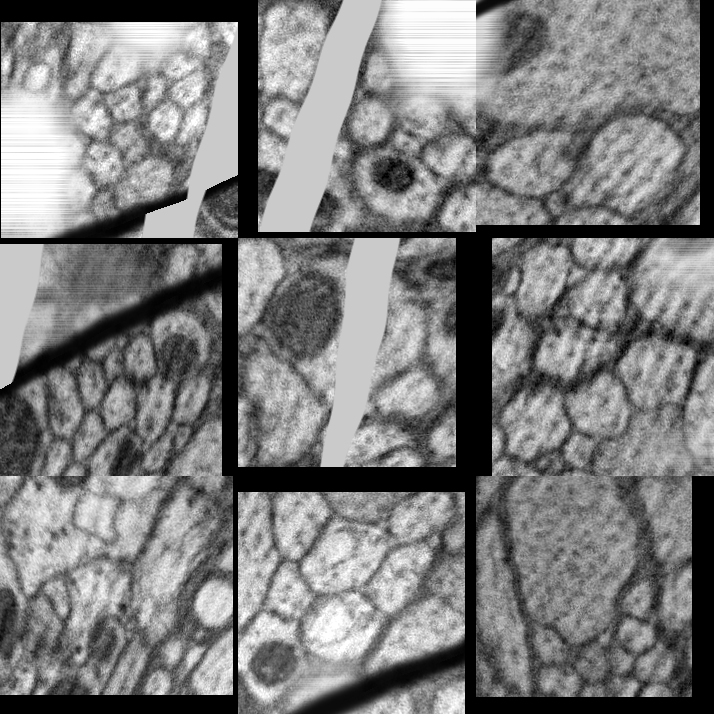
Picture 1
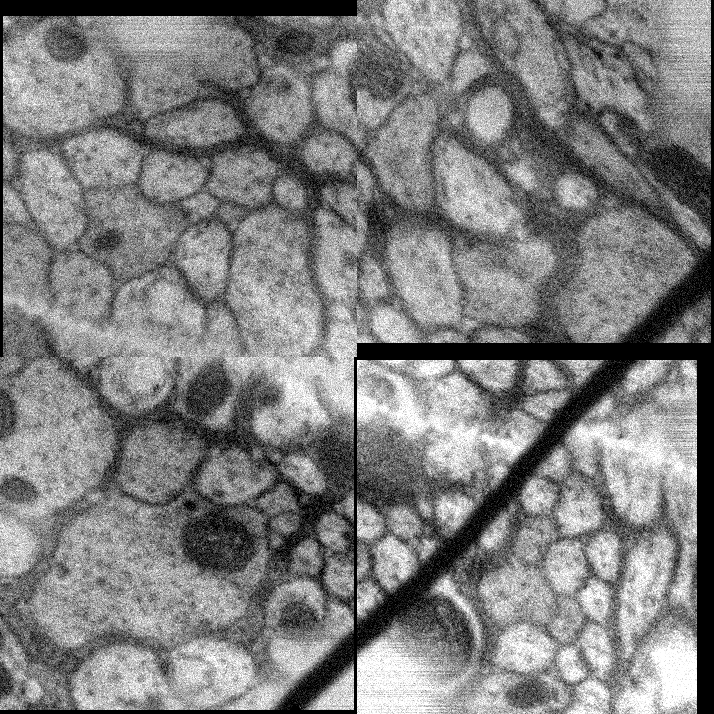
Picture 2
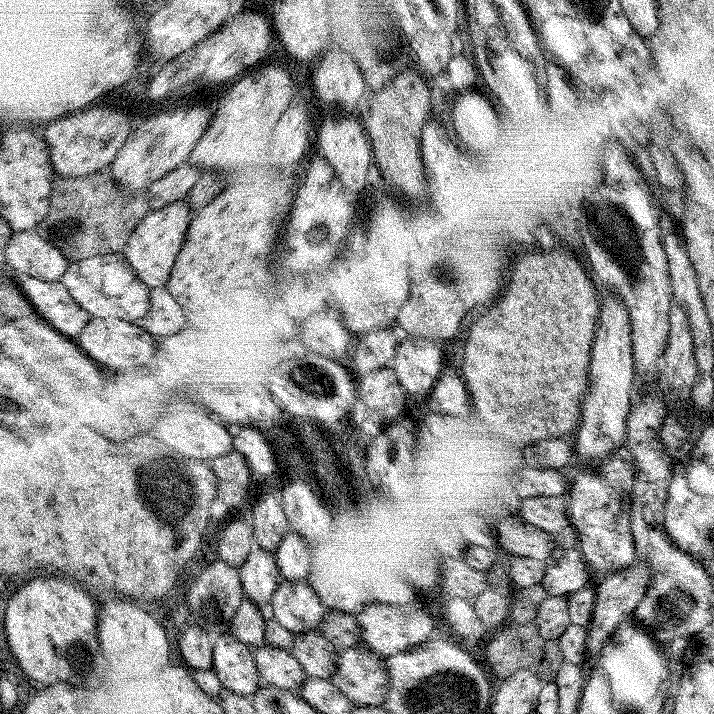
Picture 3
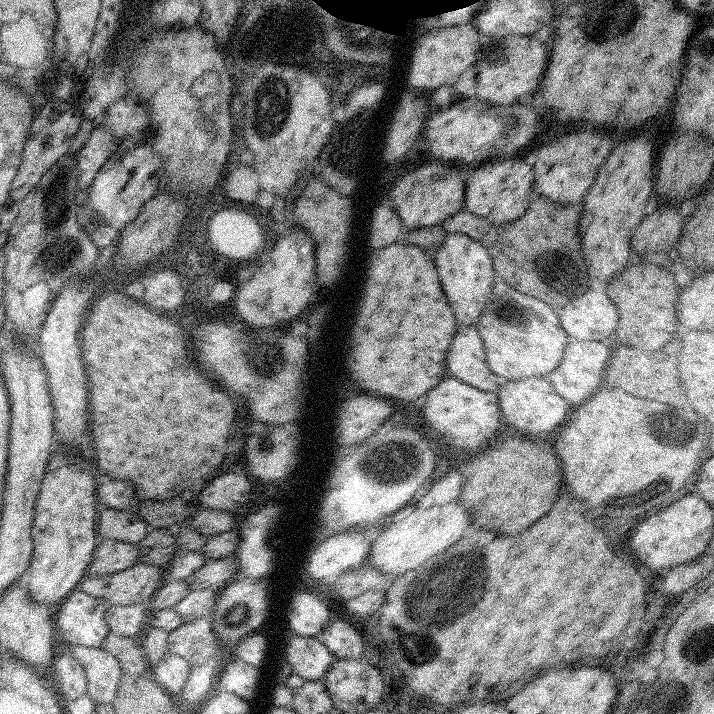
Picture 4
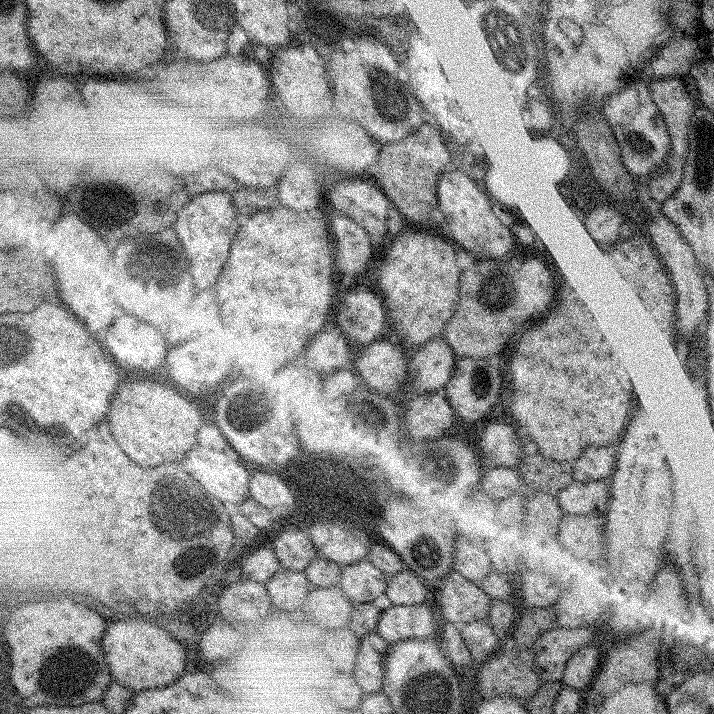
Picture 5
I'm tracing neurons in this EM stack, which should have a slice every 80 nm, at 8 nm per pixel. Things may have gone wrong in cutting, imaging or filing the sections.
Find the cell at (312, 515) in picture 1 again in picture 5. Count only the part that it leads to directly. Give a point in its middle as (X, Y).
(206, 225)

